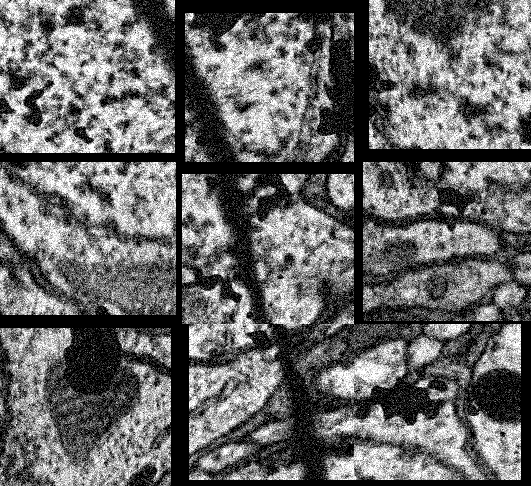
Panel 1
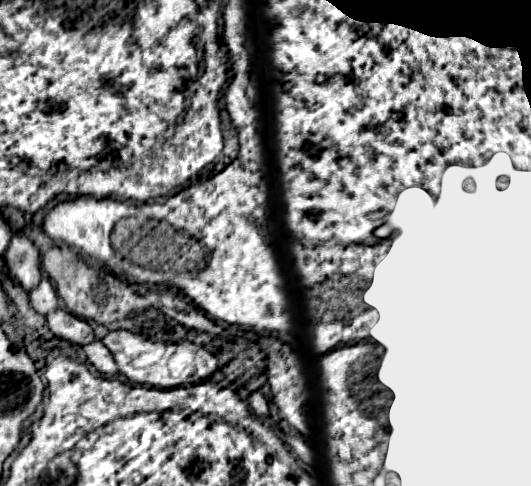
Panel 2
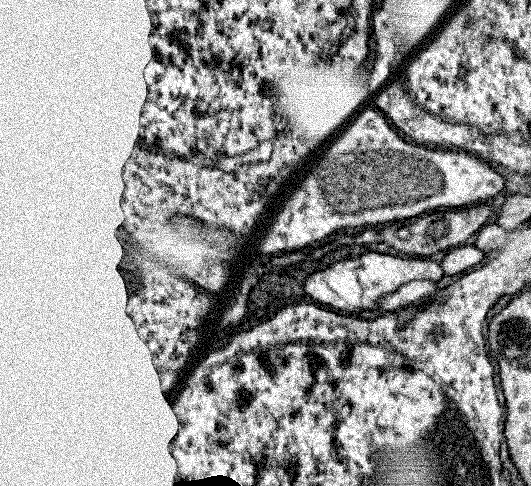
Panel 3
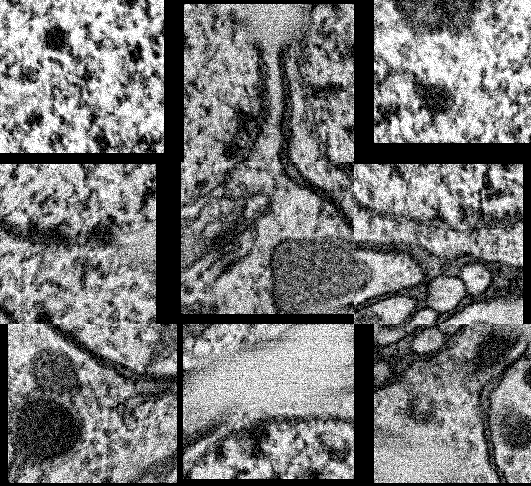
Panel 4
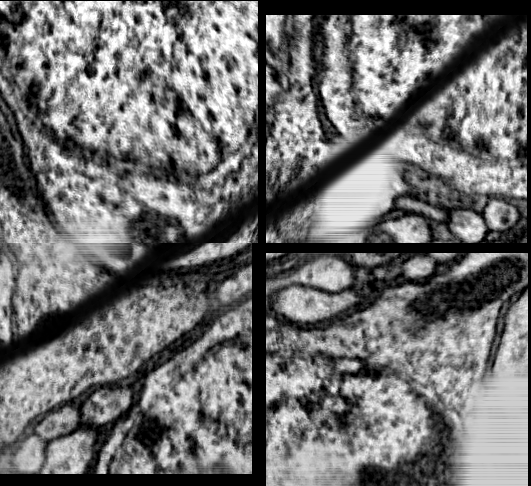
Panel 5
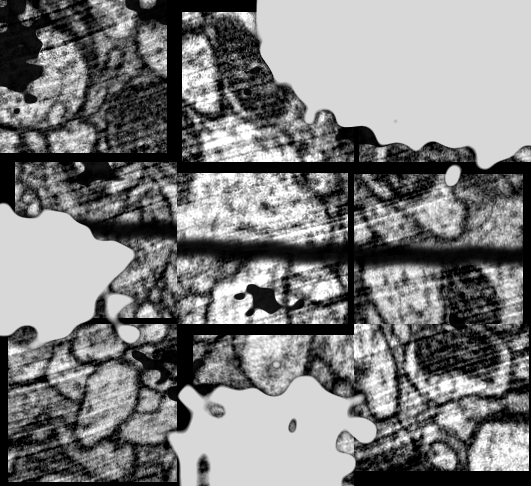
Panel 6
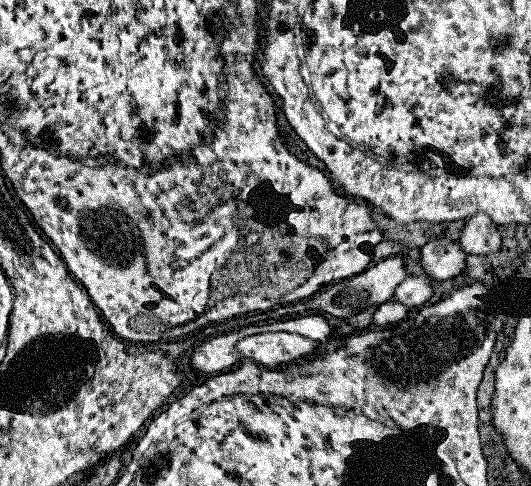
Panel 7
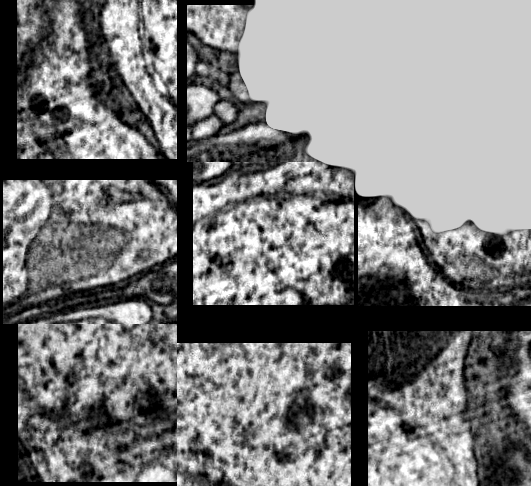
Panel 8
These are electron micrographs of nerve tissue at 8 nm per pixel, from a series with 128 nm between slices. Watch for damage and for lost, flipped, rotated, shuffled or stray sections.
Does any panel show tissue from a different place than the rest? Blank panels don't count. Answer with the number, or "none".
6

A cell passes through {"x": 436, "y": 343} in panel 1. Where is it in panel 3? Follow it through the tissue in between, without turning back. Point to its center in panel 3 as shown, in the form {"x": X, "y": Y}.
{"x": 419, "y": 290}

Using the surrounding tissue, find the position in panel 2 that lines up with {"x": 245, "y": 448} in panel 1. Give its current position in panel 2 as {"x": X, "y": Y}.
{"x": 300, "y": 455}

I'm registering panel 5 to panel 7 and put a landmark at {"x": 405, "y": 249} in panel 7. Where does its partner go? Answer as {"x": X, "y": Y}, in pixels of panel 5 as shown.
{"x": 412, "y": 209}

